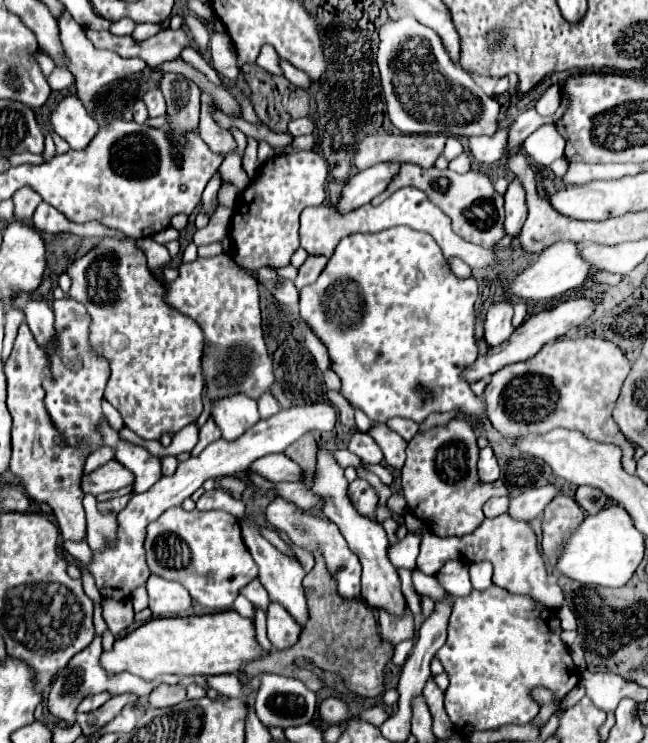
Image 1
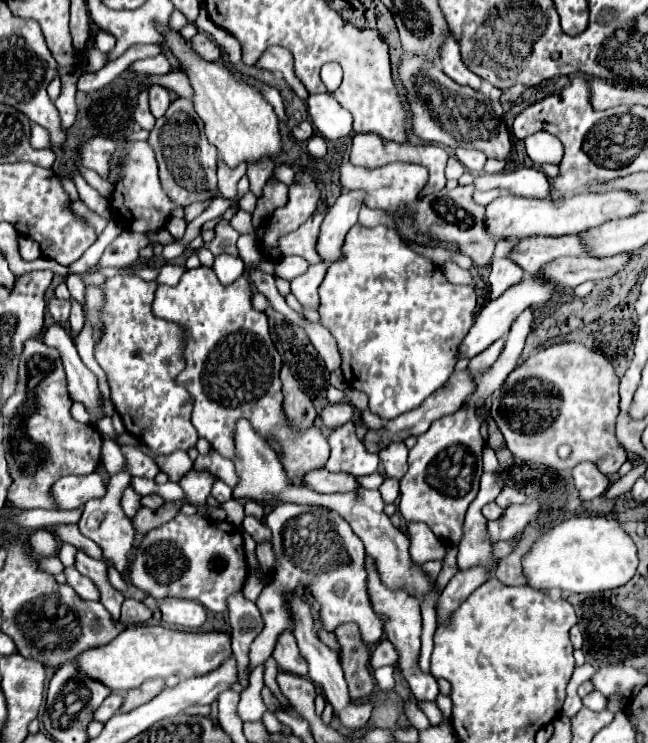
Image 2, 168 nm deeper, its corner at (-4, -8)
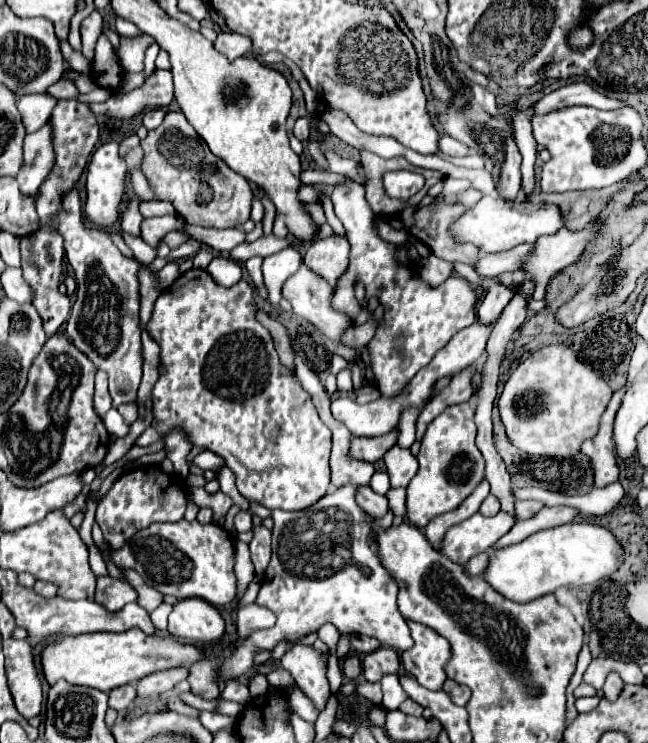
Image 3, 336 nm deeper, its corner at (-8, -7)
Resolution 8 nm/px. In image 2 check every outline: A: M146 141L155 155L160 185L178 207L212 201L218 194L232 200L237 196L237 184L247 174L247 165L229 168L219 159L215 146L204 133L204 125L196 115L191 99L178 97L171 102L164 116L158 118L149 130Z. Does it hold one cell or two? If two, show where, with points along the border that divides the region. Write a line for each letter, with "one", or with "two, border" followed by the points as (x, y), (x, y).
A: two, border (218, 158), (216, 182), (219, 193)

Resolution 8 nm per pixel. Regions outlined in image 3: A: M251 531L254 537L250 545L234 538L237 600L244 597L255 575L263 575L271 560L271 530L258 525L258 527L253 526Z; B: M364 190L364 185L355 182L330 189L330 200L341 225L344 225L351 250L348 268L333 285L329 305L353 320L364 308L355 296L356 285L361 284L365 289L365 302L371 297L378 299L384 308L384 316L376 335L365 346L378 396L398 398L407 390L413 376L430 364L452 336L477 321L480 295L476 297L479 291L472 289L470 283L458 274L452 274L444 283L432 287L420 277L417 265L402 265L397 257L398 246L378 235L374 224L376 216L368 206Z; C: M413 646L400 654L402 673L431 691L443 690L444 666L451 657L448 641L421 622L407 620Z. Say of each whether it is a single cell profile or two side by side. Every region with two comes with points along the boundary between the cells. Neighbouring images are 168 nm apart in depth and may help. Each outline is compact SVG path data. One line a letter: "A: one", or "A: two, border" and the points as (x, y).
A: two, border (249, 545), (248, 550), (255, 574)
B: one
C: one

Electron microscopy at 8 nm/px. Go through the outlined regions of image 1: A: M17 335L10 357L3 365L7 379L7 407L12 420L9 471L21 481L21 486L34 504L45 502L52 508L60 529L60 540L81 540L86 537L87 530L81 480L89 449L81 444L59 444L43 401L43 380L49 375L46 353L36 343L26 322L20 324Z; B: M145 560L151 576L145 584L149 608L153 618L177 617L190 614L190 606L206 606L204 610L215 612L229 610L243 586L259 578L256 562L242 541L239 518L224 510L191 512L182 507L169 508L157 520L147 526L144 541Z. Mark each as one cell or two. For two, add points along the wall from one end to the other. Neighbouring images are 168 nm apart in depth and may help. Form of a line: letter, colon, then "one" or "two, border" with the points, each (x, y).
A: one
B: two, border (151, 575), (157, 574), (162, 578), (178, 582), (187, 591), (194, 605)

